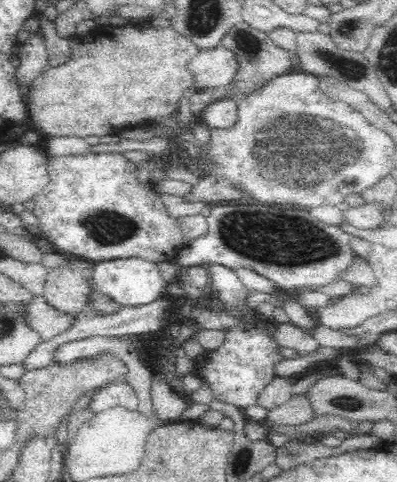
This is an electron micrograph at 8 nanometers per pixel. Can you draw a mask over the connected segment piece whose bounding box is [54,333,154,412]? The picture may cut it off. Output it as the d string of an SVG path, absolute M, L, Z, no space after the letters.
M118 334L118 335L95 335L84 339L79 339L74 342L66 343L60 350L57 350L55 354L56 363L70 363L78 358L83 358L82 356L96 356L100 352L106 352L112 355L114 359L122 360L122 363L128 367L128 373L124 376L124 380L127 380L136 390L137 396L140 397L139 409L152 410L154 407L152 404L152 399L150 398L150 376L152 370L148 368L148 360L146 353L144 353L144 346L141 340L142 336L134 334Z

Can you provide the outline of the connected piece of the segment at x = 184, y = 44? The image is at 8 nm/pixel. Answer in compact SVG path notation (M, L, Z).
M144 19L137 24L130 24L127 20L123 25L95 27L85 35L74 34L68 39L66 62L58 66L47 65L26 86L25 99L29 117L43 138L58 134L101 137L110 134L112 130L133 126L143 120L158 122L176 114L184 92L196 86L195 74L189 64L201 48L189 36L184 36L177 30L171 19L168 26L160 28Z

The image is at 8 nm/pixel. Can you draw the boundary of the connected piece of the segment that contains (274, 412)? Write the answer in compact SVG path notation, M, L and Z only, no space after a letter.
M304 392L304 394L292 394L284 404L269 410L266 421L277 425L294 426L310 422L315 415L308 393Z

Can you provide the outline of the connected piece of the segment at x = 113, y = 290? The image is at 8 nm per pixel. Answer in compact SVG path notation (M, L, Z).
M128 256L100 260L95 264L94 282L100 293L110 298L121 307L141 306L160 298L165 281L156 267L157 263L150 262L141 256Z

